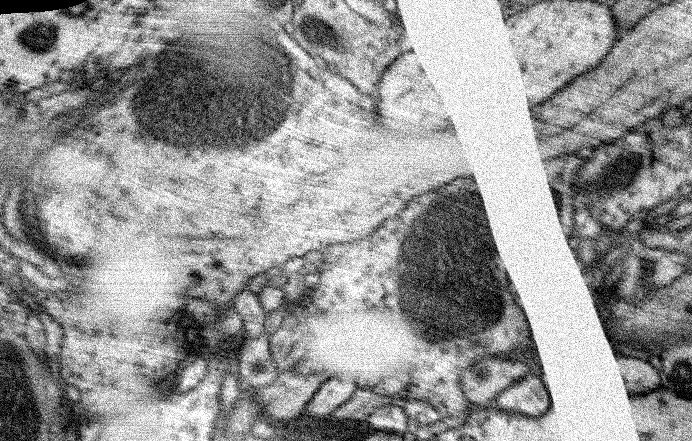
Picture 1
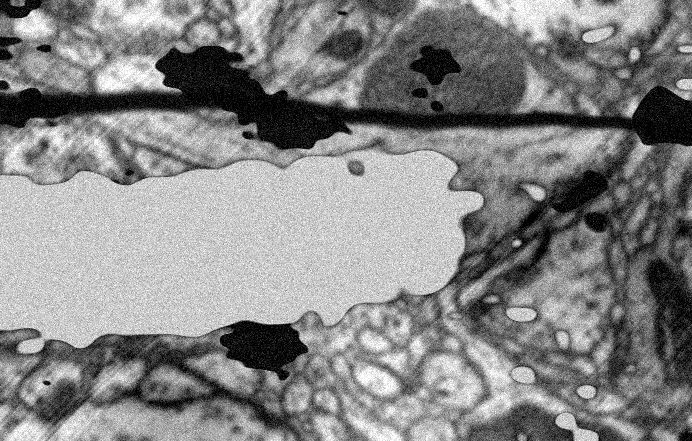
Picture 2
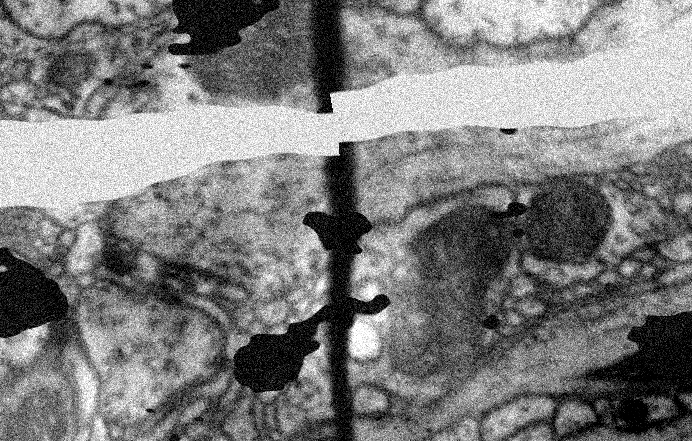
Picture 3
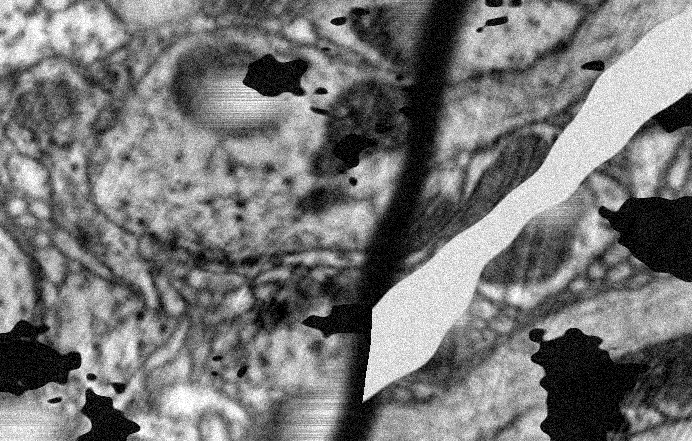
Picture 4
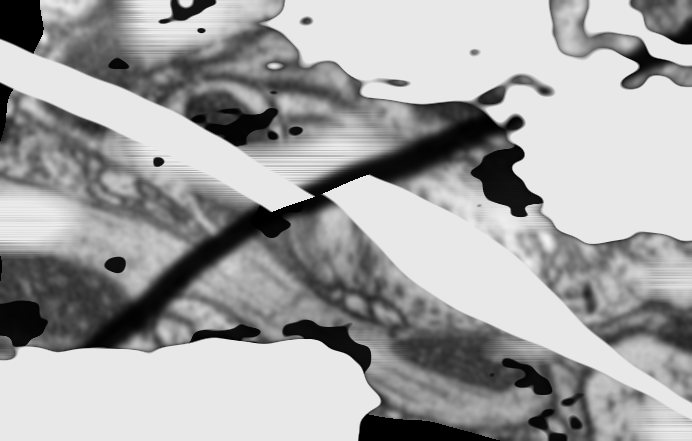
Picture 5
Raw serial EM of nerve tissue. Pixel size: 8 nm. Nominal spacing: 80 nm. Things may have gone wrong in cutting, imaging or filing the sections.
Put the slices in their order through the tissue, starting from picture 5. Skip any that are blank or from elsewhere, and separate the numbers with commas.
5, 4, 3, 1, 2

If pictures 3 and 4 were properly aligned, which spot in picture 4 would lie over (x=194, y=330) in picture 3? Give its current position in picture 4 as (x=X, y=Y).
(x=157, y=306)

